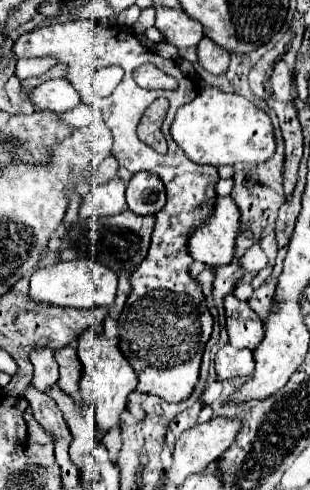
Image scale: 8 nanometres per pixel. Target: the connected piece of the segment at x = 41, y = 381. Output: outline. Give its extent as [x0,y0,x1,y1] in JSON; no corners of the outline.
[31,349,59,391]

